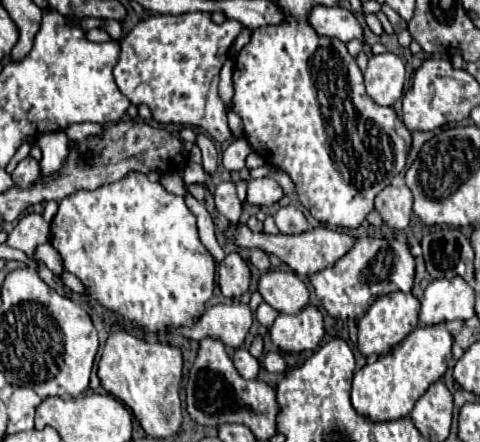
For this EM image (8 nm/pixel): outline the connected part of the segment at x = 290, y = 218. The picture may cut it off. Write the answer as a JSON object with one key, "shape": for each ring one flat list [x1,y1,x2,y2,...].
{"shape":[[284,206,276,212,276,226,282,234,302,234,308,230,306,216,296,206]]}

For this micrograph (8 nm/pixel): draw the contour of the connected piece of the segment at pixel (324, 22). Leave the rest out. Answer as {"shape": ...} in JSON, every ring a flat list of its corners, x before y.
{"shape":[[316,4,310,10,308,22,318,32,318,36,340,38,342,42,348,42,352,38,362,40,362,28,360,28,356,16,346,8]]}

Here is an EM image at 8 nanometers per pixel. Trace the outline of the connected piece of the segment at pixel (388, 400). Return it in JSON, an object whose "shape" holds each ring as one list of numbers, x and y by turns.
{"shape":[[446,324,418,326,388,354,380,356,372,364,366,364,354,374,352,406,362,416,376,422,408,416,416,400,430,388,430,384,438,382,444,376,448,362,452,360,452,342,454,338]]}

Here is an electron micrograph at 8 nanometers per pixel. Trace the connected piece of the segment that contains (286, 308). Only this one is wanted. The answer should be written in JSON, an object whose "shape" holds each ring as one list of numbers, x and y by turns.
{"shape":[[282,268,268,270,260,282,258,292,262,294,264,302,284,314,296,314,308,304,308,286,292,272]]}

